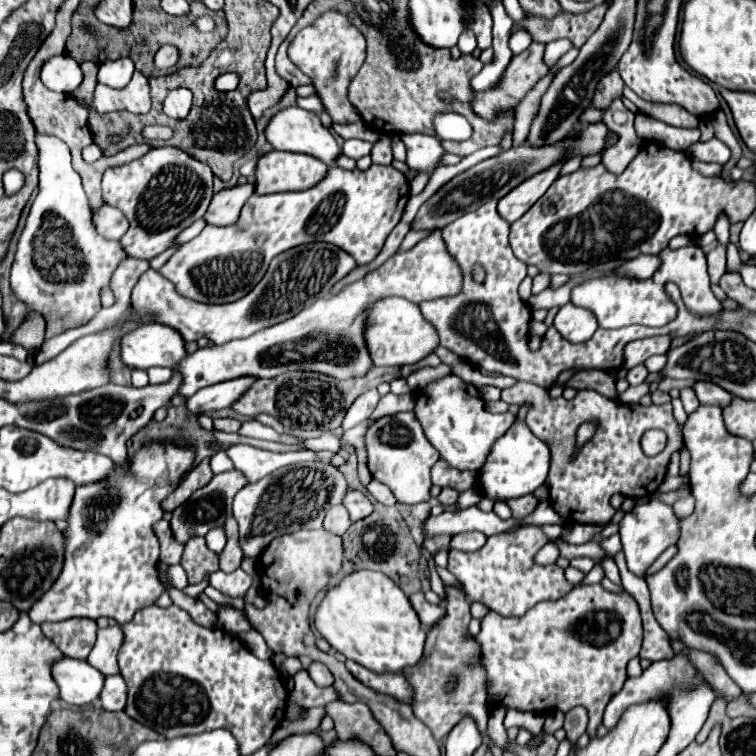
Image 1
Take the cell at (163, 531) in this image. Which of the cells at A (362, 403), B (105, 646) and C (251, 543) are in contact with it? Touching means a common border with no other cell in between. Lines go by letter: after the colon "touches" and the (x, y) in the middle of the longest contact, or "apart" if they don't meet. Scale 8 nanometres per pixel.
A: apart
B: apart
C: apart

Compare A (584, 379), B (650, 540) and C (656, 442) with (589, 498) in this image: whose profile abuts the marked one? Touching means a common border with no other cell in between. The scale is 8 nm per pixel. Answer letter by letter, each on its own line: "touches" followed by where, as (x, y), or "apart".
A: touches (598, 392)
B: touches (648, 495)
C: touches (663, 448)

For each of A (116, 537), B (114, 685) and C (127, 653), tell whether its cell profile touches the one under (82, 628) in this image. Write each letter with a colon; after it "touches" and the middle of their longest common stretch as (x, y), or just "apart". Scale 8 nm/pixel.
A: touches (69, 617)
B: apart
C: apart

